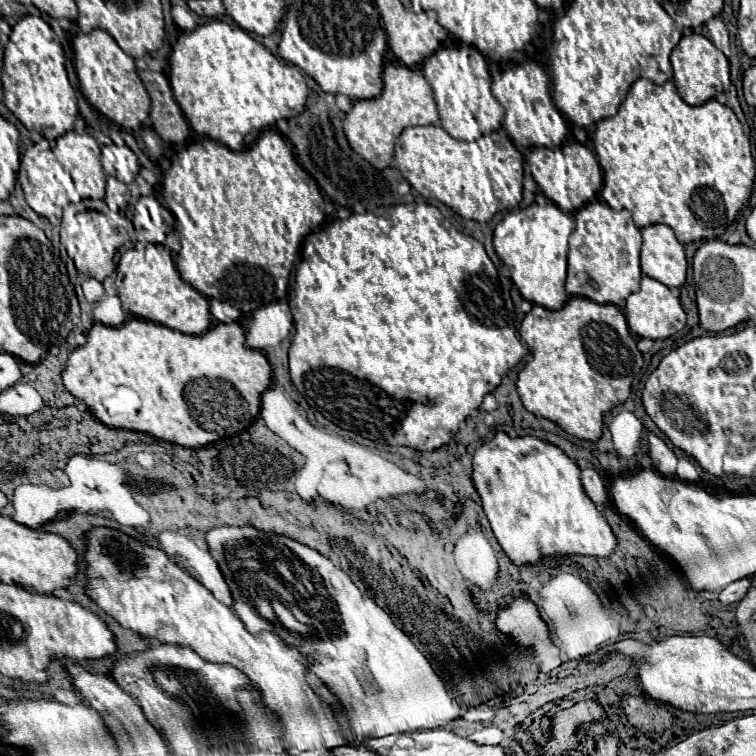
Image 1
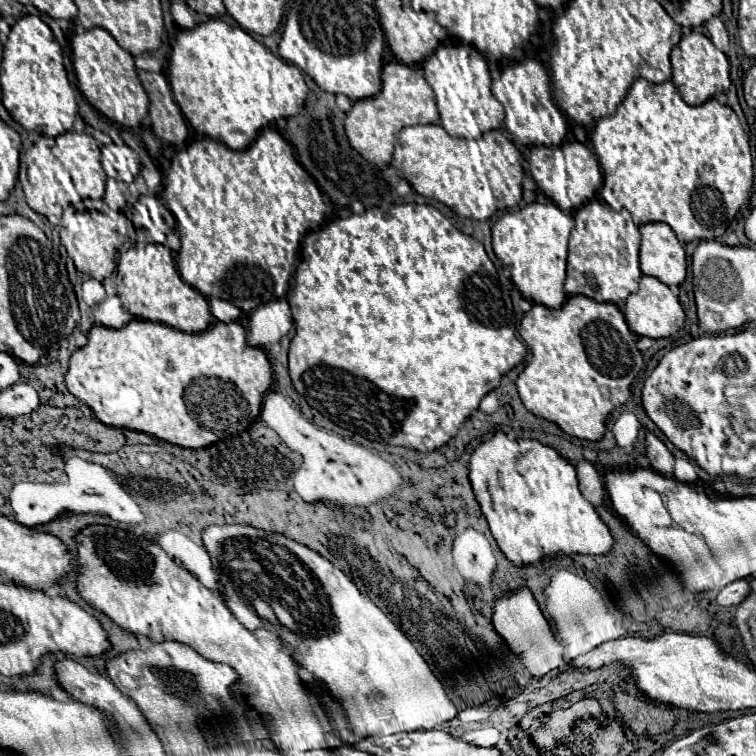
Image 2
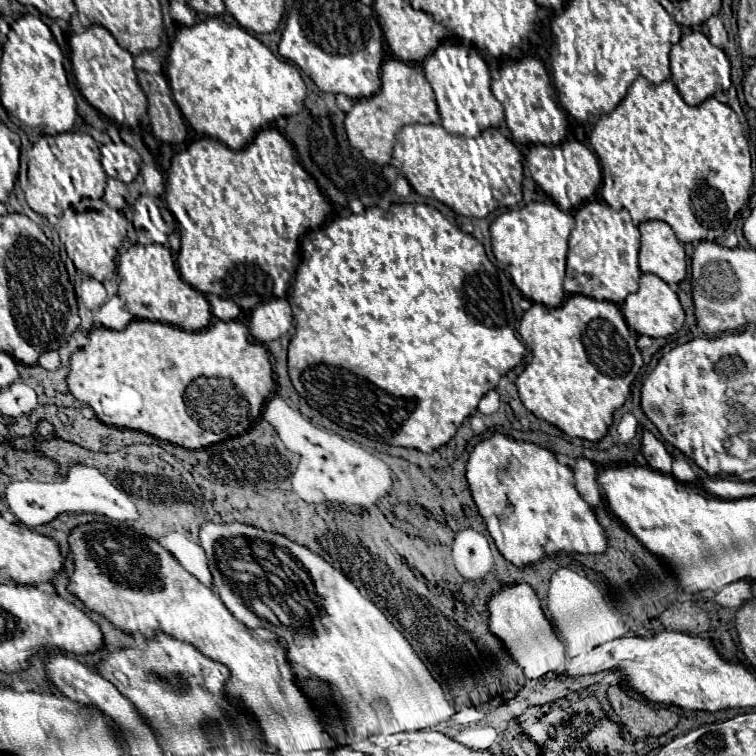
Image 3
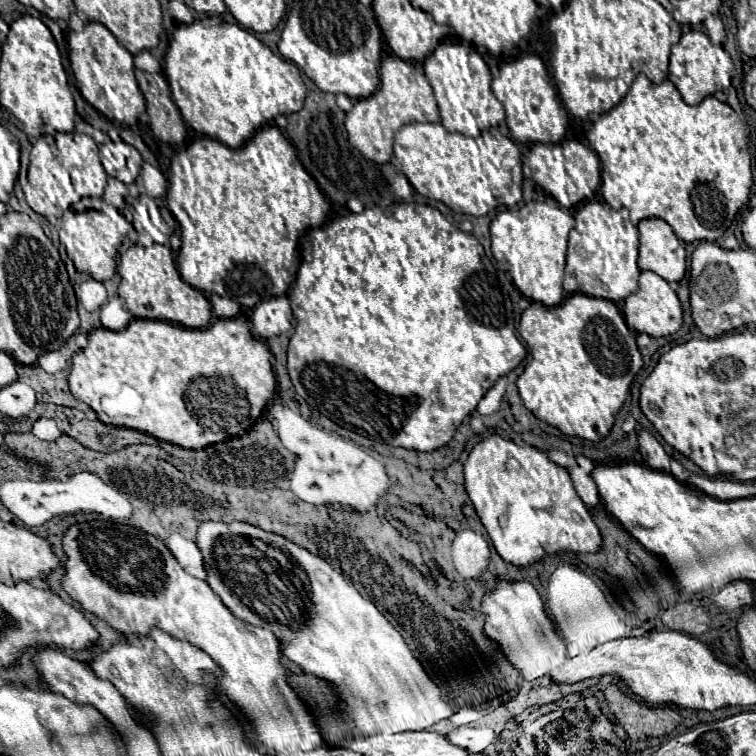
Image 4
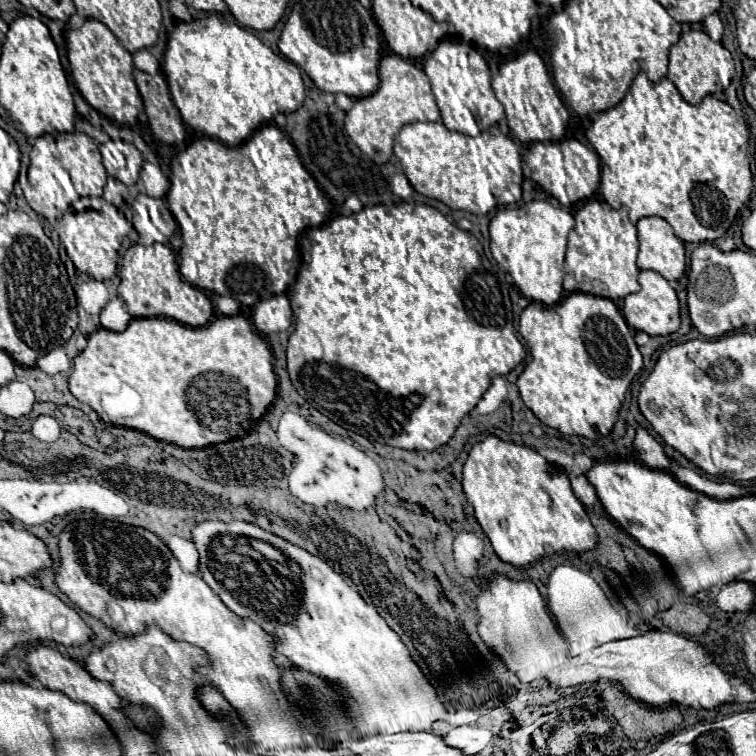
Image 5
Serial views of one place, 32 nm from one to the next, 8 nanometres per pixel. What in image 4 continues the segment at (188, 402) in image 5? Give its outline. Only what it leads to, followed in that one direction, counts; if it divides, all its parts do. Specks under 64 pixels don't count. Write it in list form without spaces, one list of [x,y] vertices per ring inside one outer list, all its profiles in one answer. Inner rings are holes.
[[[242,318],[216,320],[212,326],[202,328],[202,330],[188,330],[188,328],[182,328],[178,324],[160,322],[160,320],[132,320],[128,324],[128,328],[120,330],[120,332],[112,332],[108,328],[96,328],[88,334],[88,346],[72,356],[72,370],[68,376],[68,386],[70,386],[70,392],[74,394],[74,398],[88,404],[104,424],[140,430],[140,432],[146,432],[158,440],[178,444],[182,448],[206,448],[210,444],[218,444],[218,442],[224,442],[228,438],[242,436],[244,432],[248,432],[258,422],[258,418],[262,416],[266,404],[272,400],[274,390],[276,390],[276,380],[274,380],[272,364],[270,364],[268,346],[262,340],[252,338],[250,328]]]

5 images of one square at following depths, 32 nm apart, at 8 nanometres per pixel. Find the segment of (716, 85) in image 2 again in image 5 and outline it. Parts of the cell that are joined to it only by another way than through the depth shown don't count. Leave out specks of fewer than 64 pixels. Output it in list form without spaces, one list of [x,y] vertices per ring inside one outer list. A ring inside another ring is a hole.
[[[690,30],[690,32],[684,32],[670,50],[668,80],[674,82],[674,86],[680,90],[682,98],[688,104],[698,104],[704,96],[714,94],[722,84],[730,82],[732,68],[734,68],[734,60],[722,44],[712,42],[706,32]]]

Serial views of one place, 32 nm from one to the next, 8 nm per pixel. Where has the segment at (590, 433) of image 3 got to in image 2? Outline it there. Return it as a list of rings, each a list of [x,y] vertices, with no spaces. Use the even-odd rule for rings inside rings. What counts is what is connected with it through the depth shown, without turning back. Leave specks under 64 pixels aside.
[[[570,296],[558,310],[534,304],[532,310],[524,314],[518,334],[532,352],[532,360],[516,380],[518,394],[526,410],[558,424],[568,436],[592,442],[600,440],[608,414],[628,400],[630,384],[642,368],[642,354],[636,348],[636,336],[632,334],[630,338],[630,328],[618,306],[608,302],[602,304],[586,296]]]

